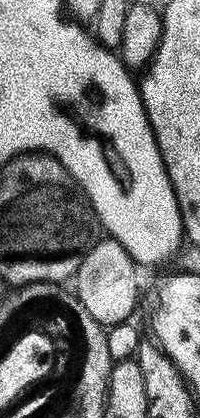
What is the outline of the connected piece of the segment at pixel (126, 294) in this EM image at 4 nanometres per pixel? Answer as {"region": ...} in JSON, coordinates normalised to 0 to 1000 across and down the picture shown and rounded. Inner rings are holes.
{"region":[[[545,565],[495,567],[440,612],[420,612],[380,656],[400,727],[420,727],[460,766],[520,782],[655,768],[675,758],[670,739],[690,732],[690,653],[690,629],[585,574]]]}

